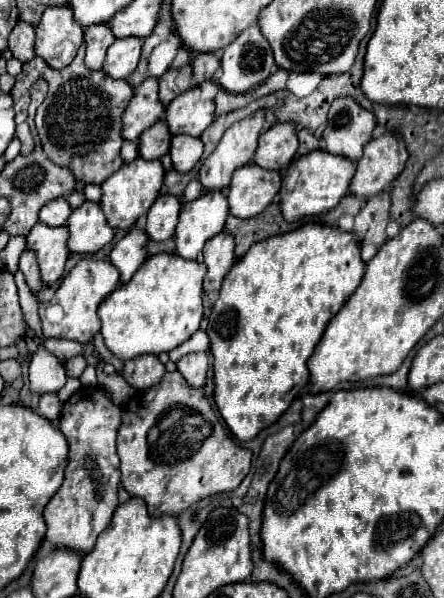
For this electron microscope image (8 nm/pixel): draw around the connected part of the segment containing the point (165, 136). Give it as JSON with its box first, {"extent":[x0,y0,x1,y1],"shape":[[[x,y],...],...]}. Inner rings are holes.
{"extent":[139,122,171,160],"shape":[[[157,122],[155,126],[151,126],[149,130],[145,130],[139,138],[139,156],[153,160],[153,158],[161,158],[169,152],[171,148],[171,132],[167,122]]]}

